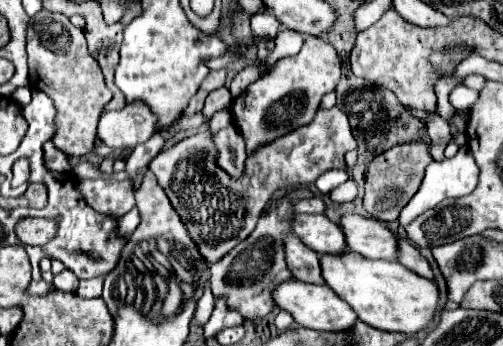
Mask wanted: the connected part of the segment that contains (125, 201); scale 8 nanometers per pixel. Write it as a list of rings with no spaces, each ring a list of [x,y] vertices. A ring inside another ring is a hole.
[[[78,178],[76,190],[96,208],[96,212],[104,212],[106,216],[120,218],[128,210],[134,208],[134,192],[132,182],[108,182],[108,180],[96,180],[96,178]]]

